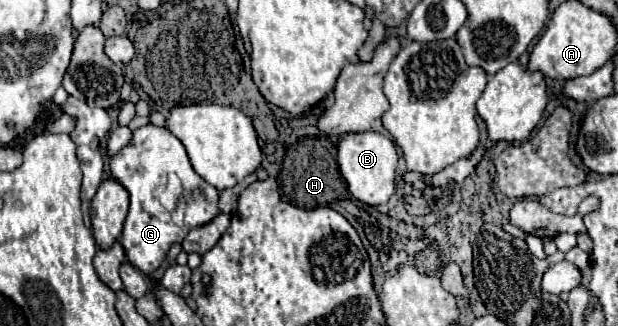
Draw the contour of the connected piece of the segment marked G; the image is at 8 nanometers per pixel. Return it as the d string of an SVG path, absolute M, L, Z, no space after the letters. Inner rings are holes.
M149 123L141 129L137 129L137 131L133 131L131 143L125 145L117 155L111 157L111 179L121 183L125 187L125 191L129 193L131 203L129 203L129 213L127 213L127 221L125 221L123 235L121 235L121 245L125 249L129 263L133 267L137 267L141 273L151 273L151 271L159 269L159 265L163 263L163 259L165 259L165 255L171 247L171 243L181 243L193 227L199 227L199 225L211 221L219 213L217 211L219 191L215 187L207 185L193 171L183 143L175 135L171 135L165 127L155 127L155 125ZM171 175L179 177L181 187L191 193L191 205L185 211L183 223L177 223L171 217L171 213L161 205L161 197L167 191ZM185 185L199 185L205 201L203 203L193 201L193 197L195 197L193 189L195 187L187 189Z

